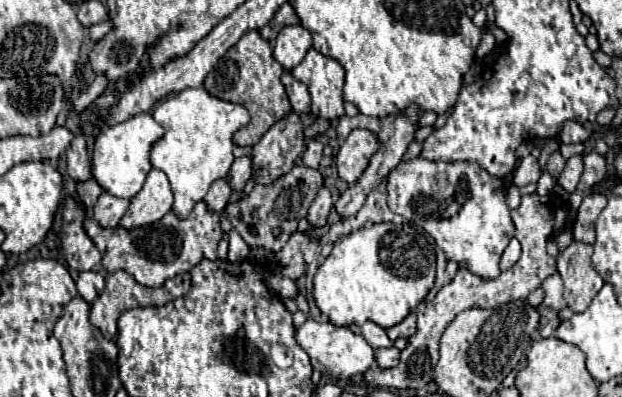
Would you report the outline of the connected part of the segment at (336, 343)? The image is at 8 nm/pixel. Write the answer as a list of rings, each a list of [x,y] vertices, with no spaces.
[[[306,319],[306,323],[296,331],[296,341],[308,353],[312,367],[328,375],[332,381],[336,379],[354,381],[376,365],[376,351],[366,343],[362,335],[352,333],[348,327],[338,327],[326,319],[324,321]]]

